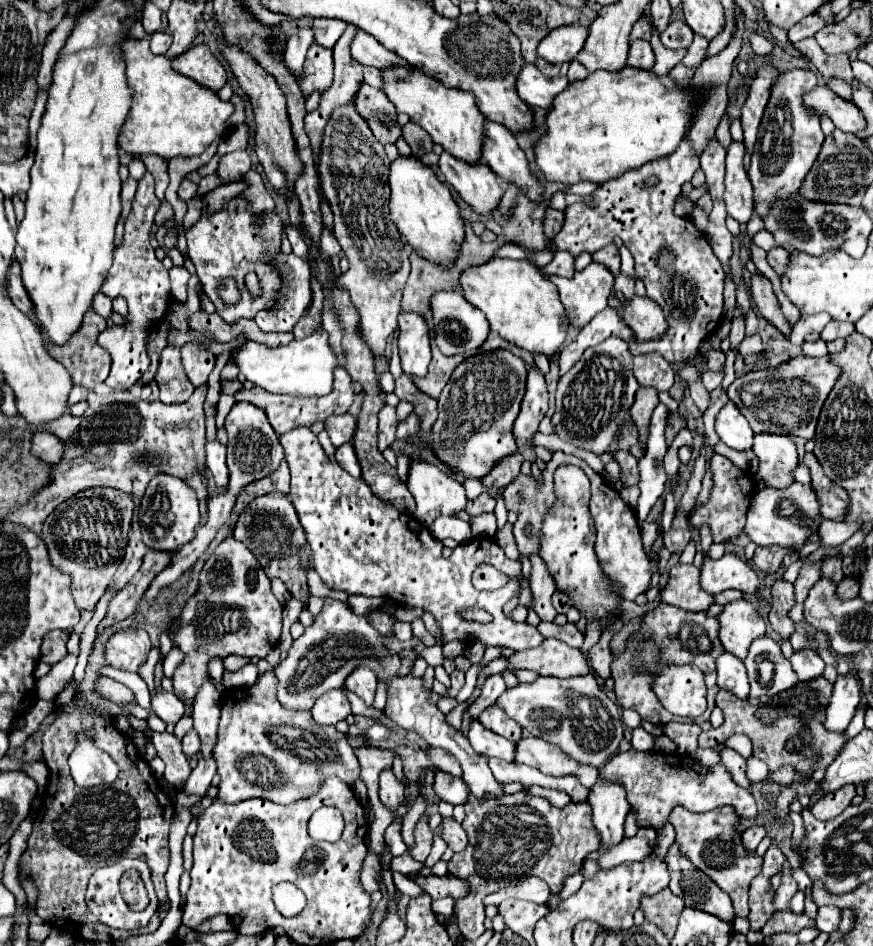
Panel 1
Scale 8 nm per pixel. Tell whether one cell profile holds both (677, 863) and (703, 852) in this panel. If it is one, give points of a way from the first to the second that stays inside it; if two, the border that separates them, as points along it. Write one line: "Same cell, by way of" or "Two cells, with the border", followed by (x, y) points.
Two cells, with the border (676, 841), (682, 848), (682, 853), (693, 862), (694, 867), (705, 872), (723, 892), (730, 896), (734, 908), (734, 917)

